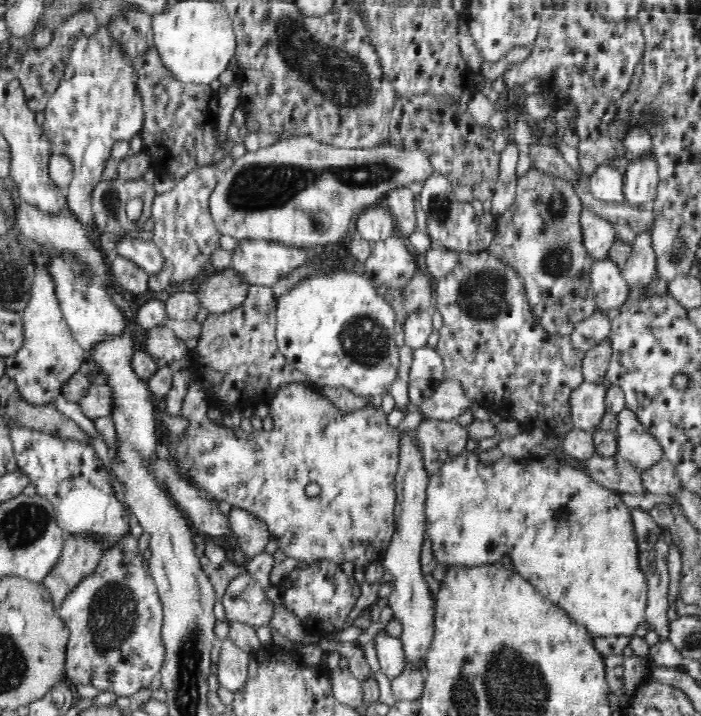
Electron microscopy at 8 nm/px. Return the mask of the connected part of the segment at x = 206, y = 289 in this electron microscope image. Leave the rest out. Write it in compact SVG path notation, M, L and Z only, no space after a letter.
M231 268L214 270L208 272L208 278L198 284L194 295L198 298L200 309L224 313L242 305L248 286Z

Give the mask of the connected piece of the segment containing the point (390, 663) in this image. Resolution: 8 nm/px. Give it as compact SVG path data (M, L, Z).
M381 631L374 636L378 662L384 675L389 679L396 678L405 669L406 659L402 650L402 641Z

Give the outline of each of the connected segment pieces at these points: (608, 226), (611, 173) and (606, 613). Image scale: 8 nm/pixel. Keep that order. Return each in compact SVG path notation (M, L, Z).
M583 209L579 218L582 244L592 260L608 259L608 250L614 244L616 227L598 214Z
M609 164L597 166L588 177L588 191L594 198L602 202L624 203L622 193L624 179L616 167L611 167Z
M464 450L449 462L446 462L438 474L429 478L426 500L424 504L424 534L430 539L434 558L438 563L446 565L462 564L464 566L480 566L483 563L499 563L503 556L509 556L513 568L521 574L545 598L565 610L579 625L584 625L593 637L632 636L636 628L647 622L647 582L639 563L638 545L634 537L634 527L630 519L630 511L623 501L622 495L604 488L570 464L559 463L556 456L548 455L543 459L514 459L504 455L499 462L482 464L477 452Z

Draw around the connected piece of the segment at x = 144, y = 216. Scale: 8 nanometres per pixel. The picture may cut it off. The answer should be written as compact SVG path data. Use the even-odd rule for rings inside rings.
M102 178L92 193L97 231L125 234L142 229L143 224L151 218L154 196L153 185L142 179L106 181ZM132 198L140 198L143 202L141 217L135 222L128 220L126 215L126 202Z

